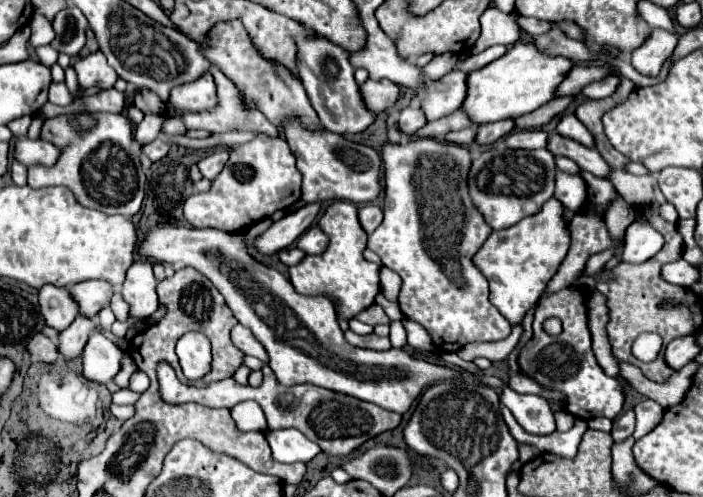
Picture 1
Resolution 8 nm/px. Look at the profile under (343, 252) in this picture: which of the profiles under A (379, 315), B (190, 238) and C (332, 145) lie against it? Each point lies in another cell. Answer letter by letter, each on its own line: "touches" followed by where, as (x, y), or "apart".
A: touches (363, 309)
B: touches (302, 293)
C: touches (347, 201)

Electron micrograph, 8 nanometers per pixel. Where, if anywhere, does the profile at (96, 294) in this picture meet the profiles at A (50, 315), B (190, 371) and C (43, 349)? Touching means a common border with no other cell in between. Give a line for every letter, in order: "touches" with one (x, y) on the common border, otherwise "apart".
A: touches (73, 300)
B: apart
C: apart

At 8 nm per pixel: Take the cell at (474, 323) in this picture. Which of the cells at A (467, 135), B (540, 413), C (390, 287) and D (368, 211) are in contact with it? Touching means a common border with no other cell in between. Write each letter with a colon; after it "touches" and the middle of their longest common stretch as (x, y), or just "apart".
A: touches (456, 143)
B: apart
C: touches (398, 276)
D: touches (378, 225)

